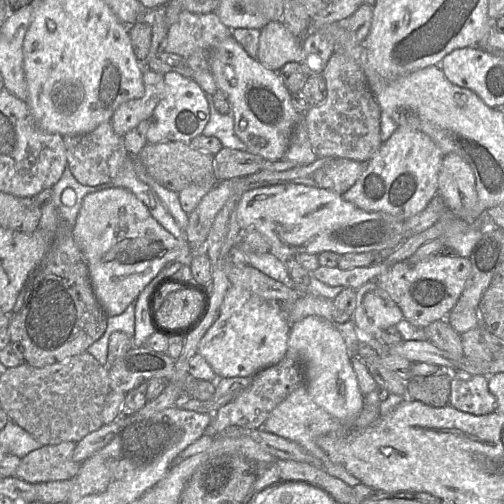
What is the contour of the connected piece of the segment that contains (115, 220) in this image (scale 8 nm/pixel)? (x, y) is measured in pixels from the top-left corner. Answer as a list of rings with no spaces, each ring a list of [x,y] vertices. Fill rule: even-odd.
[[[121,187],[99,190],[83,198],[73,237],[87,261],[94,294],[108,317],[123,313],[166,264],[175,260],[189,264],[196,253],[203,251],[203,248],[193,248],[185,239],[176,239],[151,215],[141,200]]]

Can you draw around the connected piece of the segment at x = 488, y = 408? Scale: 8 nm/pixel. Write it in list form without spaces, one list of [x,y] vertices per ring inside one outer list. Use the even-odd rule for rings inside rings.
[[[465,371],[449,373],[451,373],[448,403],[450,406],[473,415],[485,415],[496,411],[496,398],[489,391],[486,376],[473,375]]]

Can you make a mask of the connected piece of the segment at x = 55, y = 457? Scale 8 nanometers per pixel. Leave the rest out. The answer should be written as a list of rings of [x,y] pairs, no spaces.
[[[75,442],[43,445],[21,459],[15,477],[32,484],[74,478],[81,463],[73,459]]]

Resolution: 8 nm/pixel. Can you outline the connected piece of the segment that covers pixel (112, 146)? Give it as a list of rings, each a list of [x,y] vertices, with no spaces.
[[[111,121],[101,123],[93,131],[63,136],[67,167],[75,179],[85,186],[96,186],[114,179],[128,157],[123,137],[115,133]]]

